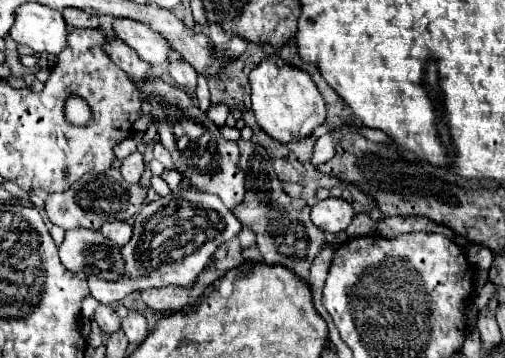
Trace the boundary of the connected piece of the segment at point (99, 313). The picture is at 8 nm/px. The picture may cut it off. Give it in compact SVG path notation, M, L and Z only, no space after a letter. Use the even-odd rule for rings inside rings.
M99 306L93 314L95 322L99 324L99 328L107 334L113 334L115 330L121 328L121 318L117 316L117 312L111 306Z

